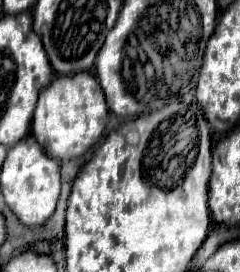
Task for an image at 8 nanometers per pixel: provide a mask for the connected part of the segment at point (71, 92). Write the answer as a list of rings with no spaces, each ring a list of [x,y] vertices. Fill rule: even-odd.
[[[91,73],[61,75],[45,91],[41,91],[33,115],[33,137],[41,149],[53,159],[75,159],[91,149],[103,135],[107,125],[107,103],[101,85]]]

